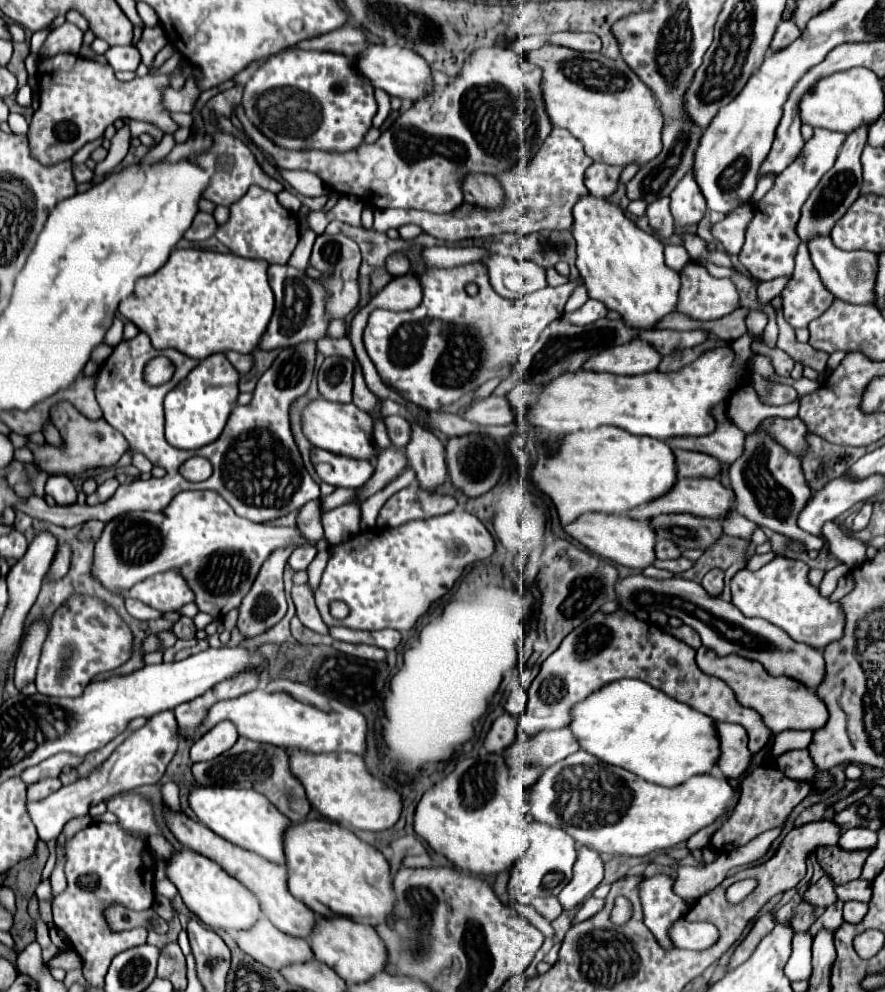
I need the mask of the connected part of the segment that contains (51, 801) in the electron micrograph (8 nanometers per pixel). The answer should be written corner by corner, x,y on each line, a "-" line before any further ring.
162,711
162,713
152,715
148,723
142,729
134,731
122,745
118,745
116,751
100,767
96,767
90,773
90,777
84,777
72,785
60,787
58,791
50,793
42,801
26,801
26,813
32,819
38,831
38,837
46,843
54,841
70,819
88,815
88,809
92,805
100,801
108,801
110,797
118,793
132,791
142,785
154,785
164,775
168,763
172,761
176,753
176,747
178,747
178,725
176,725
174,713

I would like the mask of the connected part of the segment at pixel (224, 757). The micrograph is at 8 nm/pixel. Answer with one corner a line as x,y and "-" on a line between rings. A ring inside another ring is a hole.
240,737
232,749
218,755
212,761
194,763
192,765
192,779
196,787
240,787
240,789
254,789
268,797
268,801
286,815
292,823
304,823
310,811
310,803
306,799
306,791
300,779
290,771
290,755
274,745
256,743
252,739

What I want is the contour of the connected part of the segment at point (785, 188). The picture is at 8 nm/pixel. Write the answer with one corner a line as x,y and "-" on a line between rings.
814,129
812,139
808,139
800,151
800,155
776,177
774,187
758,201
752,209
752,219
746,227
746,243
742,247
742,255
738,257
740,263
760,281
776,279
782,275
792,275
794,271
794,257
800,245
796,235
796,223
800,215
800,207
818,185
822,175
832,169
836,155
844,143
846,135
828,131
828,129

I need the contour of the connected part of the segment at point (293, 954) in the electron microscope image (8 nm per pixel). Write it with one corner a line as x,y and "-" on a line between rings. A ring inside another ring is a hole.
260,919
250,931
234,933
234,939
244,953
276,971
294,963
308,963
314,957
306,939
294,939
278,931
268,919

